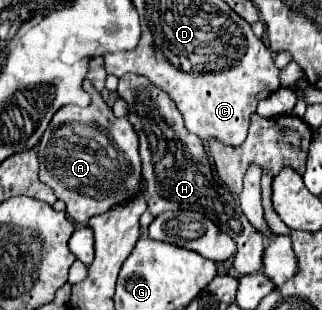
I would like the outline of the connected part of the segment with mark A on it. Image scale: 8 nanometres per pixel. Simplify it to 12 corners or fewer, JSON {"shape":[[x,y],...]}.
{"shape":[[89,80],[37,148],[77,224],[141,184],[139,142]]}

